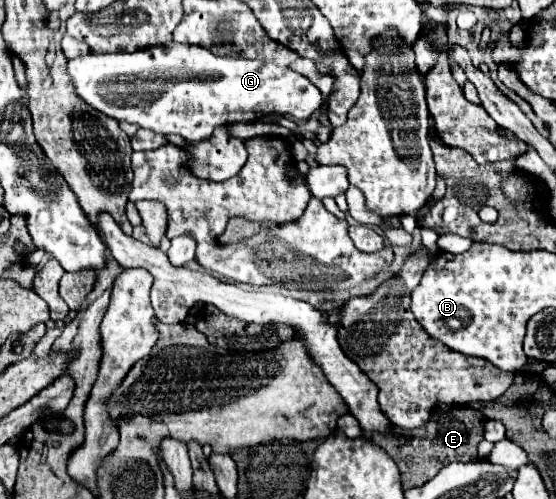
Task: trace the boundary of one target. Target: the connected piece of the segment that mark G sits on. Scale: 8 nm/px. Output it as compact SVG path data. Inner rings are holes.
M166 43L156 45L138 53L118 53L118 55L82 55L76 59L68 59L68 75L72 79L74 91L82 101L88 101L90 107L98 109L100 113L114 117L116 121L126 121L150 129L154 133L170 135L176 133L184 137L188 143L198 143L208 139L214 129L230 123L252 123L270 113L288 113L296 119L308 119L322 103L324 97L320 89L304 75L292 71L290 67L278 67L274 63L264 61L250 61L240 57L218 57L204 47L188 45L188 43ZM198 69L210 69L210 73L198 73Z

